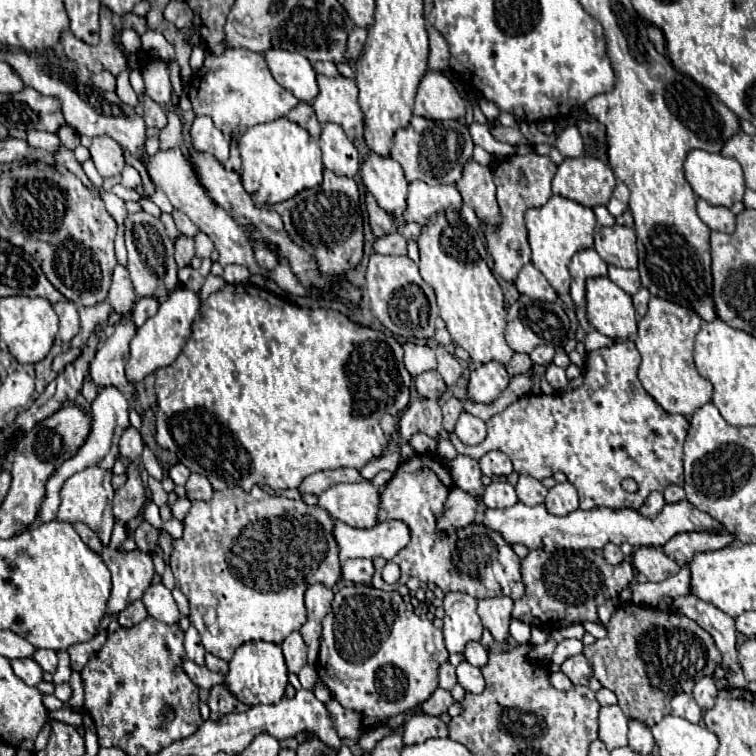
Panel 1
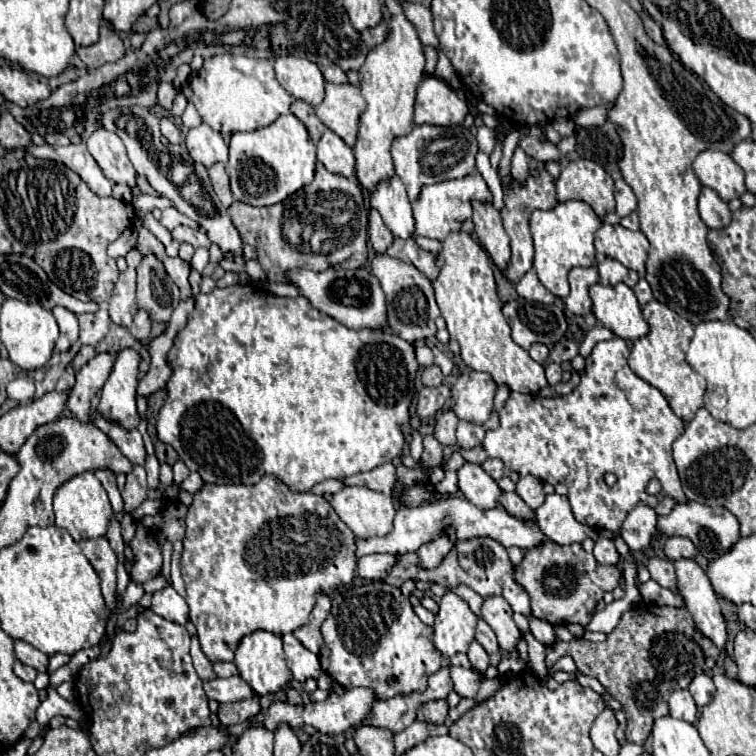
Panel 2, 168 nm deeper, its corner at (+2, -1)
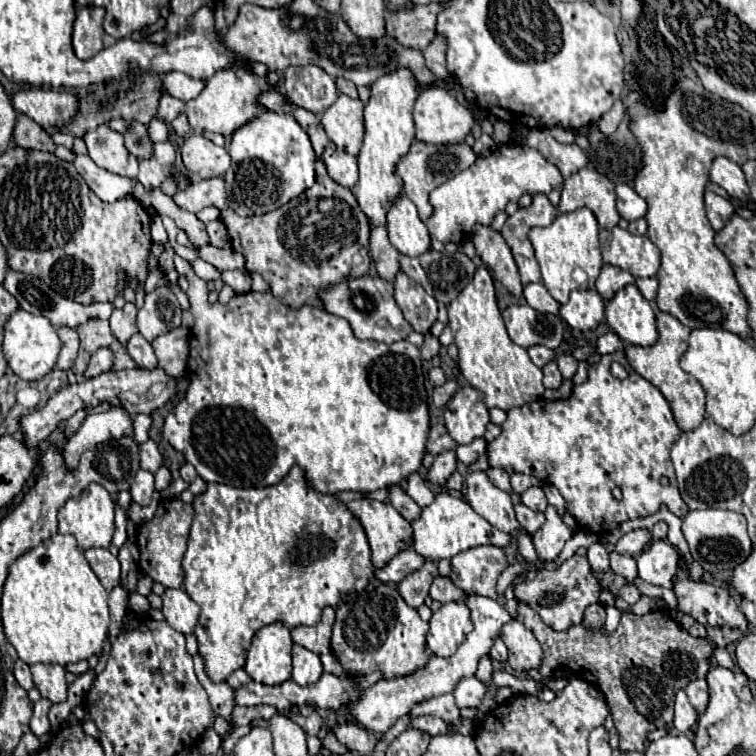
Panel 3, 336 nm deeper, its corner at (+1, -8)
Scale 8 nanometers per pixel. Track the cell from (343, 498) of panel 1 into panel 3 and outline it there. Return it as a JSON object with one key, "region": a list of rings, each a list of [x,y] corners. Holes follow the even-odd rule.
{"region":[[[354,500],[348,508],[366,530],[376,568],[384,568],[398,552],[406,550],[406,540],[414,536],[410,522],[402,518],[394,506],[378,500]]]}

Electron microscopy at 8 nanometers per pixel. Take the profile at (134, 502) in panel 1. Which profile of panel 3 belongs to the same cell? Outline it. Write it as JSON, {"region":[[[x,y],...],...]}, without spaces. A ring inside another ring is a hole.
{"region":[[[140,470],[132,482],[130,494],[132,494],[134,502],[138,502],[140,506],[148,506],[152,500],[152,494],[154,494],[154,474]]]}

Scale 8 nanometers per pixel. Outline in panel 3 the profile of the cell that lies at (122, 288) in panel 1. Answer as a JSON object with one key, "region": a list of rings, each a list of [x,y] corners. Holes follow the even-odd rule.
{"region":[[[126,304],[124,308],[112,312],[110,328],[112,328],[112,332],[114,332],[114,336],[118,338],[120,344],[126,344],[130,340],[130,336],[134,336],[138,332],[136,314],[138,314],[136,304]]]}

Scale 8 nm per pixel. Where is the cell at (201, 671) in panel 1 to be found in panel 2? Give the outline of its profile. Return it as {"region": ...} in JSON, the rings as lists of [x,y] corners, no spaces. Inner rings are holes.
{"region":[[[227,677],[227,679],[209,679],[203,681],[203,689],[207,693],[209,699],[215,699],[219,703],[227,703],[227,701],[241,701],[245,697],[253,697],[251,687],[239,677]]]}

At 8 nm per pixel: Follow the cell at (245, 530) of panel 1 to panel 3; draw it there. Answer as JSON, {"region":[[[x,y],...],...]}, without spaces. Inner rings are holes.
{"region":[[[292,466],[290,474],[274,484],[274,486],[266,486],[266,488],[234,488],[234,486],[226,486],[226,484],[208,484],[208,490],[200,496],[194,498],[194,510],[196,510],[196,518],[192,522],[192,530],[190,530],[190,540],[188,540],[188,550],[184,554],[184,572],[186,572],[186,580],[184,580],[184,588],[188,592],[188,596],[200,606],[200,622],[196,626],[196,638],[198,638],[198,652],[204,660],[204,668],[206,674],[212,682],[226,682],[226,678],[242,668],[246,664],[246,652],[250,648],[250,640],[254,636],[256,630],[260,630],[262,626],[268,626],[272,622],[282,620],[288,628],[294,626],[314,626],[318,624],[322,610],[326,606],[336,606],[340,602],[352,602],[356,600],[360,594],[364,594],[368,582],[374,576],[374,566],[370,560],[370,546],[366,540],[366,532],[362,528],[362,524],[358,522],[358,518],[348,510],[348,506],[344,502],[340,502],[334,494],[320,494],[314,488],[308,486],[306,474],[300,466]]]}

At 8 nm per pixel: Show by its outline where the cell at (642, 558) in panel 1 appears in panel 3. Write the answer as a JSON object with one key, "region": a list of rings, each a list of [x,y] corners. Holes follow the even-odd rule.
{"region":[[[682,580],[682,582],[674,582],[674,594],[678,598],[680,610],[684,614],[692,616],[696,622],[700,622],[708,632],[708,640],[712,644],[716,644],[718,648],[726,648],[728,644],[734,644],[742,636],[746,636],[750,624],[748,624],[744,612],[738,608],[738,602],[732,596],[730,588],[714,586],[714,584],[706,584],[706,582]]]}

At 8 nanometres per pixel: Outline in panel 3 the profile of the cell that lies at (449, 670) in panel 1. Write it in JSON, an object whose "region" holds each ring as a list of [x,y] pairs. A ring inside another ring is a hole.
{"region":[[[442,694],[438,698],[434,698],[434,700],[426,700],[422,704],[416,704],[410,714],[412,716],[422,716],[422,714],[438,716],[438,718],[442,718],[446,722],[446,726],[450,730],[454,730],[460,724],[460,720],[462,720],[460,710],[458,710],[452,694]]]}

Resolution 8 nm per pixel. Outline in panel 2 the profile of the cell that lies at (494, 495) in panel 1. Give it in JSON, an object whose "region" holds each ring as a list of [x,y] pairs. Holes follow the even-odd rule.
{"region":[[[501,493],[499,505],[505,507],[511,515],[515,515],[519,519],[531,519],[535,515],[535,511],[531,511],[517,493]]]}

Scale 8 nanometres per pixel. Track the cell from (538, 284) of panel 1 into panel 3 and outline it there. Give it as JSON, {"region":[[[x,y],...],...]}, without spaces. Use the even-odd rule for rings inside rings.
{"region":[[[540,282],[524,286],[524,300],[528,306],[542,314],[558,314],[560,308],[560,304],[548,294],[548,290]]]}

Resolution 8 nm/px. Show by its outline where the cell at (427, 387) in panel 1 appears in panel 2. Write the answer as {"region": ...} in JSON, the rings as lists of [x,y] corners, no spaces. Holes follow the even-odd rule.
{"region":[[[431,365],[431,367],[423,369],[421,383],[425,387],[439,387],[439,385],[443,385],[443,373],[441,373],[441,369],[437,365]]]}

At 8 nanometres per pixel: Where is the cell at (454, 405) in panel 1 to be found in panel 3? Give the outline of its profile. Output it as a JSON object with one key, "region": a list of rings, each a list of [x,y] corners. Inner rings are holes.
{"region":[[[436,424],[436,426],[430,428],[426,448],[428,448],[428,452],[430,452],[432,456],[438,456],[438,454],[442,454],[442,452],[446,452],[446,450],[454,450],[454,448],[456,448],[456,442],[448,436],[444,424]]]}

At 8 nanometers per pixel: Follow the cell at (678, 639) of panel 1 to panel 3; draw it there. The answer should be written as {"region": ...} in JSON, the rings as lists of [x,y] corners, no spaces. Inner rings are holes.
{"region":[[[600,603],[590,604],[584,610],[583,621],[570,628],[568,632],[556,632],[550,626],[546,626],[542,622],[542,618],[528,606],[528,604],[518,604],[516,612],[518,612],[518,620],[530,628],[534,632],[534,636],[538,638],[538,642],[542,644],[544,650],[544,660],[542,660],[542,668],[540,674],[548,674],[556,668],[566,668],[570,672],[574,672],[578,678],[586,680],[588,684],[594,684],[602,690],[606,704],[612,712],[614,718],[614,728],[620,734],[620,750],[636,750],[636,752],[644,752],[644,742],[646,736],[650,732],[654,732],[658,728],[658,724],[662,728],[672,724],[672,708],[674,708],[674,694],[676,694],[676,686],[680,688],[682,682],[690,682],[696,678],[706,676],[708,668],[710,668],[710,654],[712,654],[712,646],[708,644],[708,640],[704,638],[694,638],[690,636],[686,630],[682,630],[678,626],[676,620],[672,620],[666,612],[662,610],[652,610],[648,614],[624,614],[620,618],[620,624],[614,632],[606,634],[602,632],[602,626],[599,622]]]}

